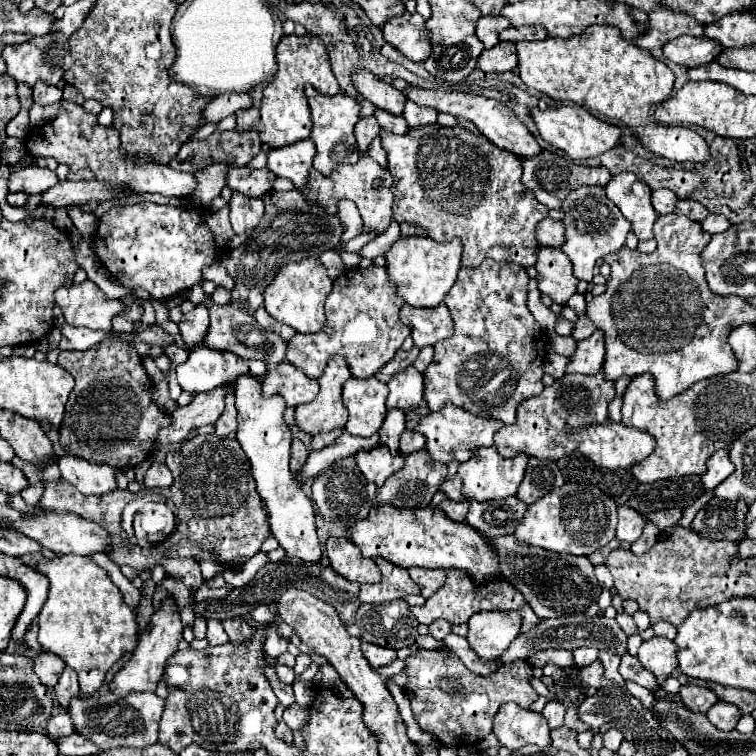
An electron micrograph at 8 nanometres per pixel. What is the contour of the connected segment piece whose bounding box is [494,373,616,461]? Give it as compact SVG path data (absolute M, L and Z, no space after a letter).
M602 373L596 375L564 375L556 379L552 387L546 387L542 395L530 397L516 409L516 423L504 425L494 435L494 447L502 457L514 457L526 453L538 459L558 461L564 455L574 453L576 443L572 431L578 431L590 423L608 421L608 403L614 399L614 383L606 383Z

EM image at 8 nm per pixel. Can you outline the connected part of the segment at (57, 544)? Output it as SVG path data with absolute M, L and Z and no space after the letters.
M46 511L44 515L28 515L22 521L14 523L14 529L28 535L30 539L36 539L42 547L66 555L66 553L74 553L74 555L84 555L90 557L94 553L106 553L110 555L112 551L112 541L106 529L98 527L96 523L90 523L74 513L56 513L56 511Z

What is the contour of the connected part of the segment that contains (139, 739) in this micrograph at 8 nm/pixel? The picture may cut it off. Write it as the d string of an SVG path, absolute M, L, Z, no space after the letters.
M102 691L98 699L84 697L72 699L70 715L76 727L76 733L86 735L90 741L98 743L98 747L114 749L114 747L148 747L158 739L158 723L164 711L164 701L156 693L128 695L126 699L118 699L118 695L110 691Z

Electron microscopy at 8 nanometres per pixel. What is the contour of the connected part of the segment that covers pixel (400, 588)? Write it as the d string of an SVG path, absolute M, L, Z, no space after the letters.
M376 557L374 561L382 571L382 581L360 587L362 603L384 603L384 601L404 599L406 595L418 593L418 585L410 579L406 569L400 569L382 557Z

